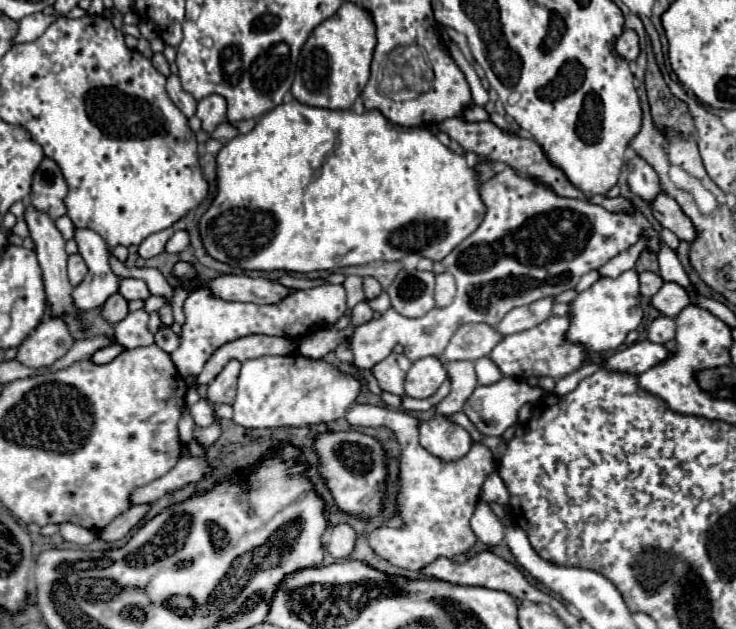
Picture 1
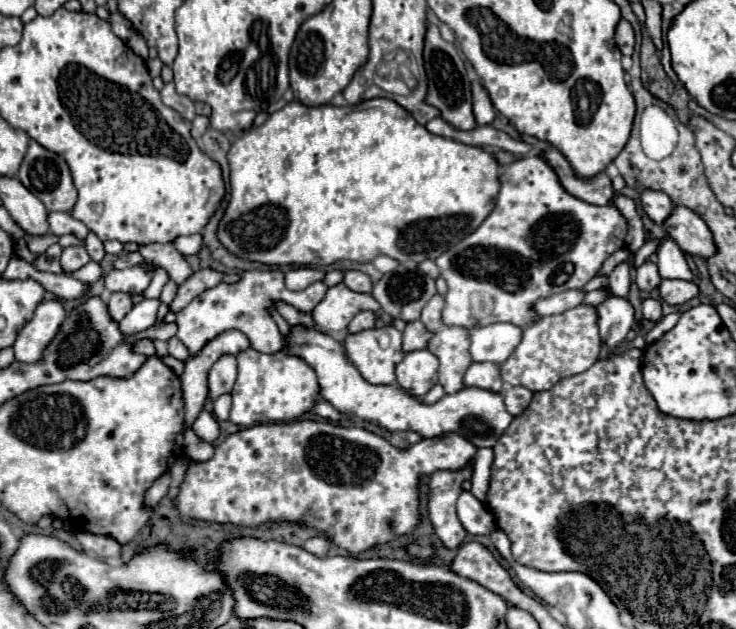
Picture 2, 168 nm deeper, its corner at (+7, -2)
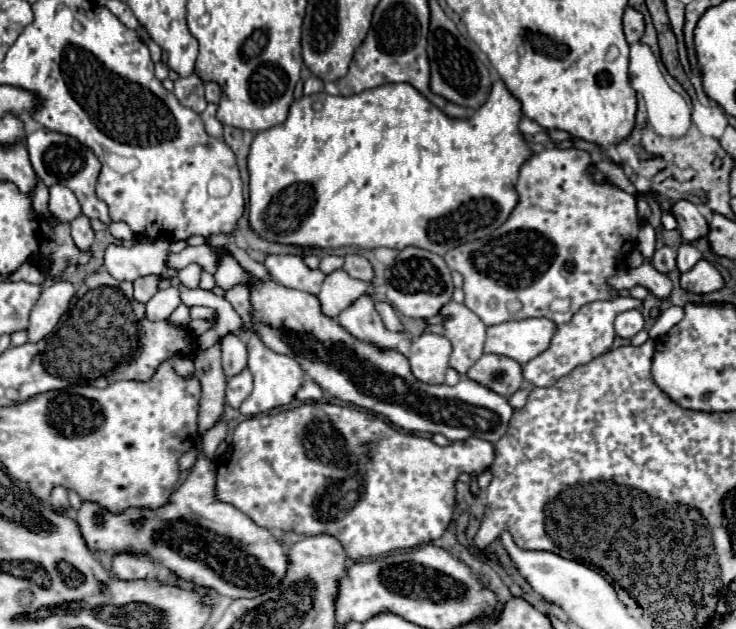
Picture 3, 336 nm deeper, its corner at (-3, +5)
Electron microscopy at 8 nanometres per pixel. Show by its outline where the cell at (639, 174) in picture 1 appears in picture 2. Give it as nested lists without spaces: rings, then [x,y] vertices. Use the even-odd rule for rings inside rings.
[[[644,190],[640,196],[642,196],[642,208],[648,214],[648,218],[652,218],[658,226],[662,226],[664,220],[668,220],[668,216],[674,210],[672,200],[664,192],[656,190]]]

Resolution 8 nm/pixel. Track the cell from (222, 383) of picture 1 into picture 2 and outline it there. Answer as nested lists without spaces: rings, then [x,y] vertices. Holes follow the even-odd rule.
[[[224,354],[210,370],[210,378],[208,378],[210,396],[218,398],[230,392],[234,382],[236,382],[236,358],[232,354]]]

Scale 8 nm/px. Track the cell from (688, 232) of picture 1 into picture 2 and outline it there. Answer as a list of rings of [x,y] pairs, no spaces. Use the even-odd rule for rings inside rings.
[[[676,206],[672,216],[664,222],[664,228],[684,252],[700,258],[712,258],[716,254],[716,244],[710,228],[690,208]]]

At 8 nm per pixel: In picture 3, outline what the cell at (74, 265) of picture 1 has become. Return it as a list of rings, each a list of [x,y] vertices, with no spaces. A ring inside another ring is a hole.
[[[82,215],[70,223],[70,229],[72,229],[72,239],[76,247],[80,247],[80,251],[90,251],[94,243],[94,231],[90,227],[90,219]]]

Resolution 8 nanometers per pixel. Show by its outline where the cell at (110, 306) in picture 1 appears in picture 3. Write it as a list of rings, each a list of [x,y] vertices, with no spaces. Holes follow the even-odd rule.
[[[146,275],[134,281],[134,299],[140,303],[148,303],[148,299],[158,291],[158,277]]]

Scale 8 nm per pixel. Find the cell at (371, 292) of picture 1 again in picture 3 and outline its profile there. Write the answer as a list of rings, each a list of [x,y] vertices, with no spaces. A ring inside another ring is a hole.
[[[346,255],[344,257],[344,267],[342,267],[350,277],[360,279],[360,281],[372,281],[374,279],[374,269],[368,259],[362,255]]]

